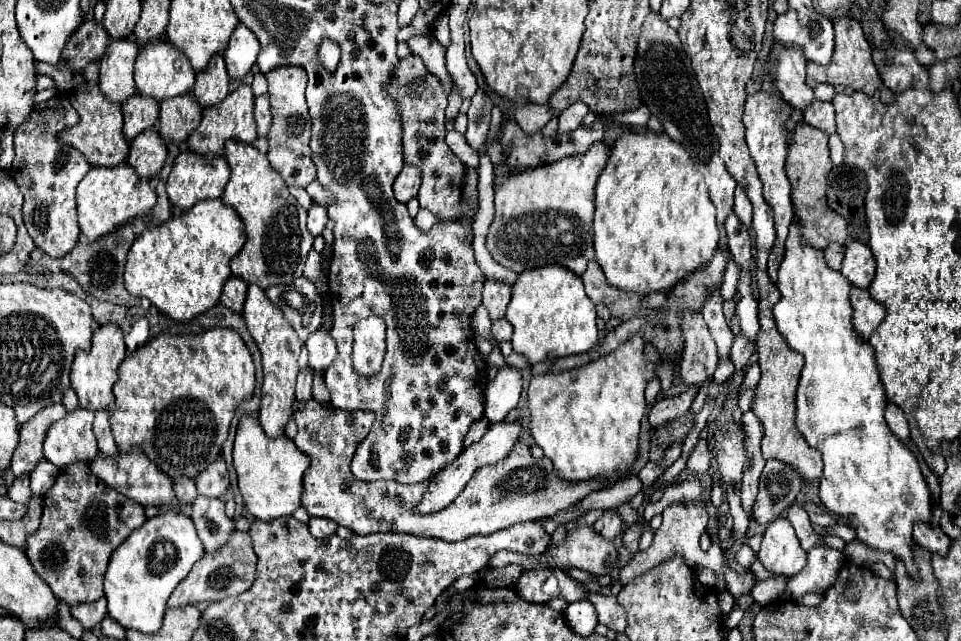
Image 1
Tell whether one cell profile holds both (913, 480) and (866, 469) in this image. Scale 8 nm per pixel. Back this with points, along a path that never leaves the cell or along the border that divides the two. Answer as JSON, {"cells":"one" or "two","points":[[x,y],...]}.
{"cells":"one","points":[[913,471],[883,475]]}

